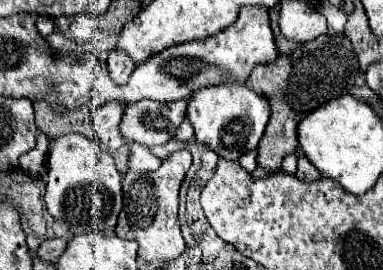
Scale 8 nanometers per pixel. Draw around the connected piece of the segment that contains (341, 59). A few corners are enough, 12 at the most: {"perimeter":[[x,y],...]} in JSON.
{"perimeter":[[325,33],[247,83],[271,101],[259,165],[279,171],[299,121],[359,73],[349,37]]}

